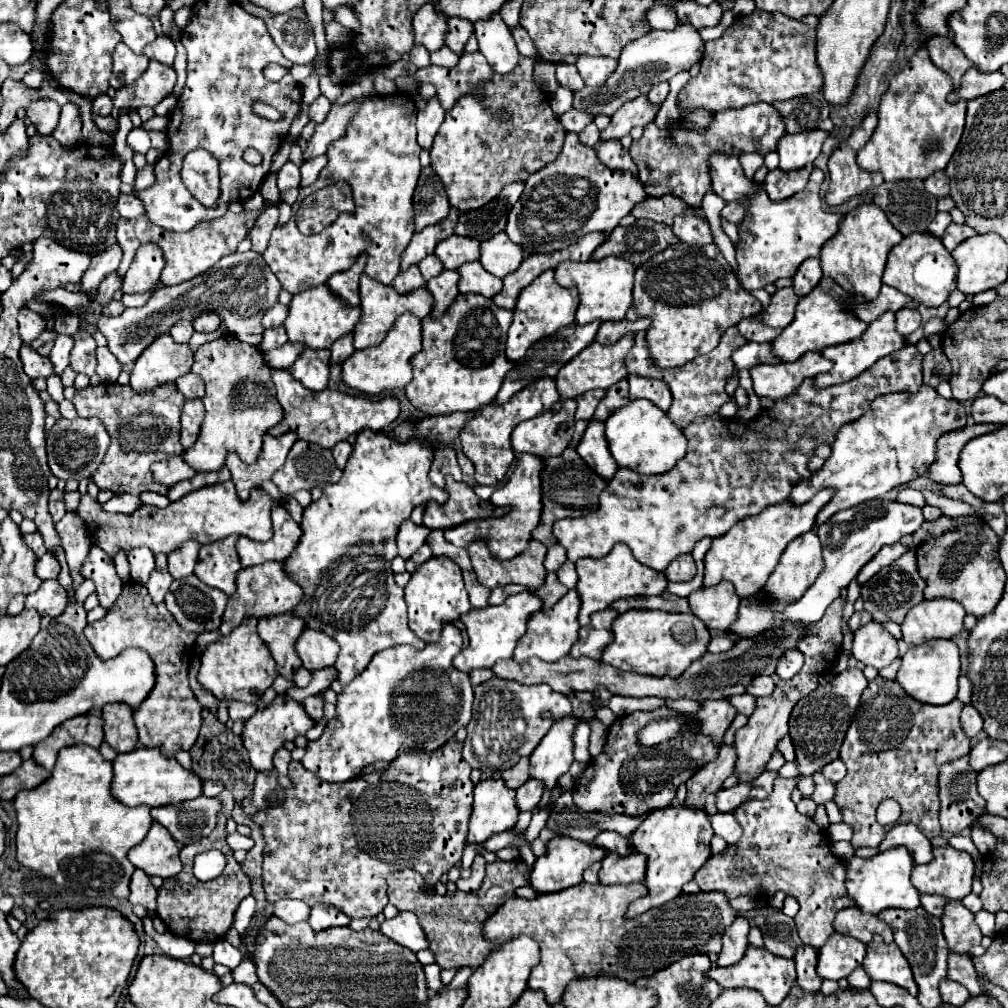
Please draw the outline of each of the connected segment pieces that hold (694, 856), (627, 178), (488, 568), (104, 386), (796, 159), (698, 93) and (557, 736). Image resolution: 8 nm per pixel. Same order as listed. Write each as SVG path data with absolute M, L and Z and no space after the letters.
M668 805L648 813L648 817L630 837L634 851L644 853L648 857L648 869L646 869L648 897L634 901L634 905L628 907L628 917L636 917L652 907L660 907L666 901L678 897L682 885L692 881L696 871L712 855L710 853L712 835L714 831L710 827L710 819L704 809L694 809L688 805Z
M568 133L560 155L552 163L548 163L544 169L536 171L532 177L528 177L528 185L526 185L520 201L516 201L516 205L512 207L512 211L508 215L506 233L512 241L520 243L526 253L554 253L554 251L566 249L576 239L580 239L592 231L610 233L624 215L628 215L638 203L642 203L646 199L648 199L646 185L634 173L610 171L608 167L604 167L598 161L596 151L592 147L580 145L578 135Z
M482 539L474 541L468 547L468 553L472 559L472 567L478 575L478 581L488 589L516 583L534 591L540 585L544 585L546 547L540 541L530 541L530 547L510 561L494 559L486 547L486 541Z
M174 381L146 393L136 393L130 385L120 383L100 383L96 387L88 385L86 389L76 391L72 403L78 417L98 417L110 435L110 447L94 473L94 481L100 489L108 489L116 495L140 495L144 491L168 495L168 487L154 481L150 465L164 455L182 455L180 411L184 397L176 389Z
M816 129L808 133L796 133L796 135L784 135L778 143L778 155L780 155L780 169L784 171L796 171L804 165L812 163L822 149L822 143L826 141L828 133Z
M756 9L748 17L738 17L720 39L708 43L708 57L702 59L700 73L678 93L680 109L686 113L696 109L718 113L758 101L774 103L820 91L822 73L816 63L816 25L816 15L810 15L808 31L804 21L762 9Z
M562 717L544 735L544 741L534 749L530 757L530 775L540 777L548 789L552 789L560 775L568 773L574 761L574 729L582 717Z

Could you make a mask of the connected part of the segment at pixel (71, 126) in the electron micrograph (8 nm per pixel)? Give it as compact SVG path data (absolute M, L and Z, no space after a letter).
M66 103L60 113L60 123L52 131L52 137L58 139L62 145L72 147L78 145L82 139L82 117L80 117L80 107L74 103Z

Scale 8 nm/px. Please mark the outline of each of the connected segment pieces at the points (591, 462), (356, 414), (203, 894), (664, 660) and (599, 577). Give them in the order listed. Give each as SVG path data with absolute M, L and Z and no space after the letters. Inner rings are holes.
M590 421L580 445L576 447L578 455L584 459L584 463L596 473L600 475L604 481L610 481L616 471L618 471L618 465L608 449L608 441L606 441L606 435L604 435L604 425L600 423L594 423Z
M272 369L272 381L276 385L276 399L284 407L282 423L268 430L268 434L274 437L279 437L285 431L294 431L298 439L316 443L324 449L332 449L336 443L346 441L350 435L360 433L364 427L382 431L400 415L400 401L392 395L384 397L382 401L368 401L364 397L346 395L330 389L316 393L306 389L300 381L296 381L286 369Z
M222 809L220 817L218 817L218 825L210 833L210 837L206 837L202 843L188 845L180 851L180 859L184 865L182 871L174 879L164 879L164 885L158 891L158 915L168 925L168 931L174 935L186 937L194 943L198 943L198 941L214 943L214 941L222 939L234 921L238 903L250 895L250 879L242 873L240 865L232 857L232 849L228 847L228 843L224 839L226 837L226 819L228 819L228 815ZM208 849L220 849L224 853L224 857L228 861L228 869L232 869L232 873L222 873L218 879L202 883L192 873L192 861L198 853L208 851Z
M630 609L616 617L614 641L604 649L602 663L620 671L654 677L678 677L692 661L704 655L710 643L708 627L694 613L666 613L658 609Z
M618 543L614 545L614 549L600 559L580 559L576 561L576 571L578 571L578 593L582 599L582 607L580 607L580 625L588 625L590 615L596 611L602 611L606 607L610 607L616 599L620 597L646 597L646 595L660 595L666 591L666 575L664 571L656 571L650 569L642 563L638 563L632 555L632 551Z

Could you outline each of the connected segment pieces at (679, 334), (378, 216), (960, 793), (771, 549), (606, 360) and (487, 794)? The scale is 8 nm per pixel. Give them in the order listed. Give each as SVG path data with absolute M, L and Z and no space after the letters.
M678 243L636 269L634 303L628 309L626 319L652 319L646 335L652 359L658 367L670 369L710 353L728 327L742 319L756 317L758 313L762 313L760 301L740 289L732 267L714 243L704 245L702 249Z
M398 91L398 93L392 93L392 95L372 97L372 99L368 99L360 105L358 113L348 123L346 135L340 141L334 141L332 145L328 145L328 153L326 153L328 165L320 173L318 181L308 185L308 187L302 187L300 197L298 197L298 199L304 199L308 193L314 193L316 189L326 187L328 179L346 179L352 185L356 209L354 209L354 213L342 213L336 219L336 223L332 223L322 233L312 235L312 237L302 235L292 221L284 225L282 235L280 235L280 229L272 231L268 249L264 253L264 261L268 263L272 273L276 273L282 289L296 295L300 291L306 291L310 287L326 283L334 273L348 271L360 253L368 253L366 273L372 279L376 279L384 285L392 283L392 279L400 273L402 249L408 245L408 241L414 233L412 195L414 195L418 175L420 175L420 169L422 169L420 157L418 157L420 149L422 147L416 141L416 105L414 105L414 97L410 93Z
M968 757L944 763L938 773L940 785L940 825L942 831L960 833L984 813L984 799L976 789L976 771L968 765Z
M822 489L810 501L800 505L796 505L792 499L784 499L780 503L768 505L754 517L738 521L728 533L724 533L724 537L712 539L712 545L704 557L706 573L702 587L712 587L718 581L730 581L740 597L748 597L748 593L756 593L756 589L762 589L772 569L778 565L786 545L814 527L818 511L832 499L832 495L832 489Z
M628 333L626 337L622 337L618 343L614 345L600 345L600 343L592 343L588 345L588 349L584 349L584 353L578 353L572 361L568 361L568 365L564 365L564 369L560 369L558 377L556 377L556 385L560 391L560 403L570 399L570 397L578 397L590 389L608 389L612 387L616 381L622 381L628 377L626 371L626 355L634 345L634 333Z
M504 779L480 781L474 789L474 811L470 817L468 843L484 843L496 833L510 831L518 821L516 791L504 785Z

